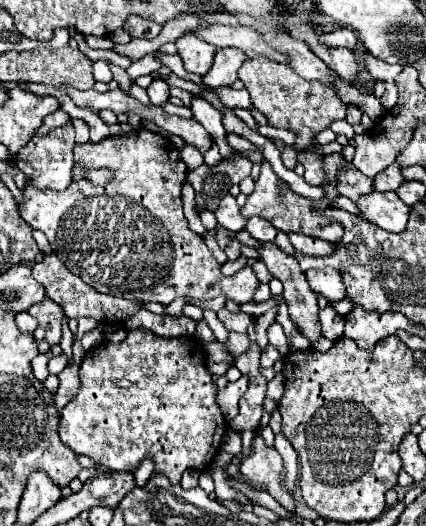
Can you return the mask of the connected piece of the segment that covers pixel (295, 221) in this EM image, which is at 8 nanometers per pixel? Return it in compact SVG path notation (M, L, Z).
M328 154L328 156L322 156L322 160L324 160L324 174L328 178L324 182L324 186L320 186L324 190L322 200L310 200L310 198L296 194L284 180L278 178L278 174L272 170L270 162L264 160L262 170L260 170L260 178L256 180L256 190L248 196L246 204L240 208L242 216L246 216L246 218L262 216L282 232L298 232L298 234L306 234L306 236L320 238L326 242L338 242L344 234L344 230L342 230L344 226L340 226L340 222L332 222L330 218L326 218L324 210L332 208L332 200L340 196L336 190L336 174L340 174L340 170L346 166L346 160L342 154Z

